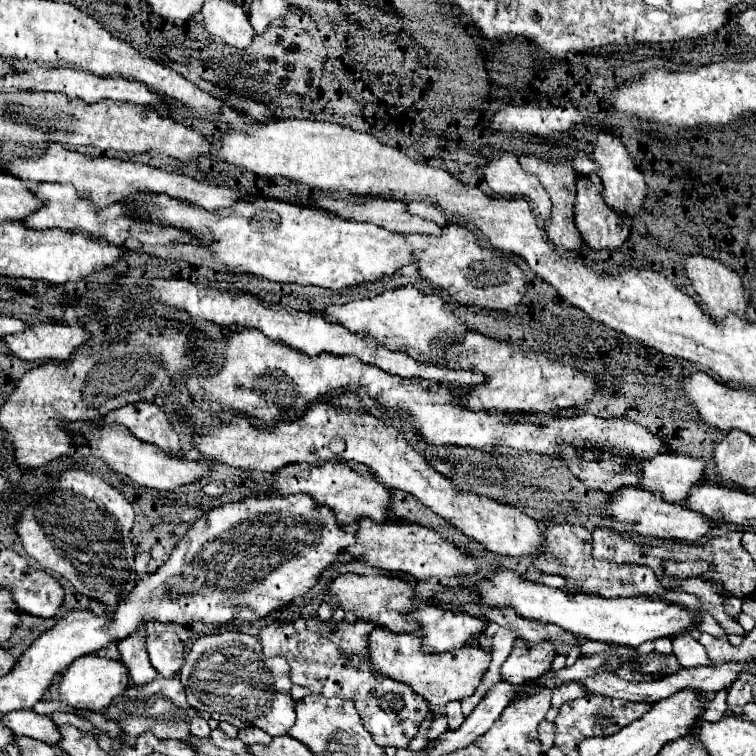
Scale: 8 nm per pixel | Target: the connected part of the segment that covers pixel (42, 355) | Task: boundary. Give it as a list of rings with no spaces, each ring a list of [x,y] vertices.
[[[38,324],[38,326],[28,326],[22,334],[10,334],[4,338],[6,346],[12,350],[14,356],[20,360],[30,360],[30,362],[66,362],[70,356],[76,352],[76,348],[82,348],[90,340],[90,332],[80,328],[80,326],[68,326],[68,324]]]

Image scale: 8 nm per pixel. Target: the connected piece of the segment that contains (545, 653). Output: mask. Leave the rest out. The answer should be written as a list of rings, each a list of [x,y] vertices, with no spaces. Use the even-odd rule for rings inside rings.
[[[520,638],[514,642],[510,656],[502,664],[502,680],[524,684],[540,678],[550,670],[550,664],[556,656],[552,642],[542,642],[540,646],[528,648]]]

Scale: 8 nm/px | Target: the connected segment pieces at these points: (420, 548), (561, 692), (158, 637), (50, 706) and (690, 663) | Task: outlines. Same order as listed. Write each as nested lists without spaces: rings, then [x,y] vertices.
[[[360,518],[360,528],[354,534],[356,536],[356,548],[354,558],[360,560],[366,566],[372,566],[380,572],[388,574],[410,574],[418,580],[428,578],[444,578],[444,576],[464,576],[464,574],[476,574],[478,568],[464,554],[456,544],[440,538],[430,528],[416,526],[416,524],[398,524],[398,522],[372,522],[370,518]]]
[[[576,682],[558,686],[558,688],[554,688],[552,692],[554,692],[554,694],[552,694],[552,706],[554,706],[554,708],[560,708],[564,702],[572,702],[572,700],[578,700],[578,698],[588,696],[588,692],[584,690],[584,686],[576,684]]]
[[[172,630],[148,634],[146,648],[150,654],[152,666],[158,670],[160,676],[170,678],[184,664],[184,644]]]
[[[42,700],[42,702],[38,702],[36,706],[34,706],[34,710],[38,712],[38,714],[52,714],[52,712],[58,712],[58,710],[72,710],[70,706],[66,706],[64,702],[50,702],[50,700]]]
[[[680,634],[680,638],[672,638],[672,642],[674,642],[674,654],[686,668],[712,664],[704,646],[692,634]]]

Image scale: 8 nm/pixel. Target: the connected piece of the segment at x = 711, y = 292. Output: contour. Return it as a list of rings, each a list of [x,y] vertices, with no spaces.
[[[692,254],[686,262],[684,262],[684,270],[692,282],[692,286],[696,288],[696,292],[700,294],[702,302],[708,306],[710,316],[716,322],[724,322],[726,314],[732,312],[736,316],[744,316],[746,314],[746,290],[742,284],[742,278],[738,272],[726,268],[722,262],[710,258],[710,256],[702,256],[702,254]]]

